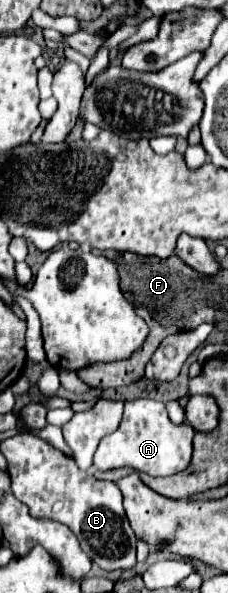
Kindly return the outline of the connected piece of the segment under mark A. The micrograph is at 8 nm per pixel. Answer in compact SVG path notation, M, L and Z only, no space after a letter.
M135 399L125 403L123 421L119 429L105 439L101 439L93 467L99 471L133 467L139 473L147 473L151 477L169 477L181 473L191 463L193 453L193 427L181 423L173 425L167 417L165 403L153 399Z

